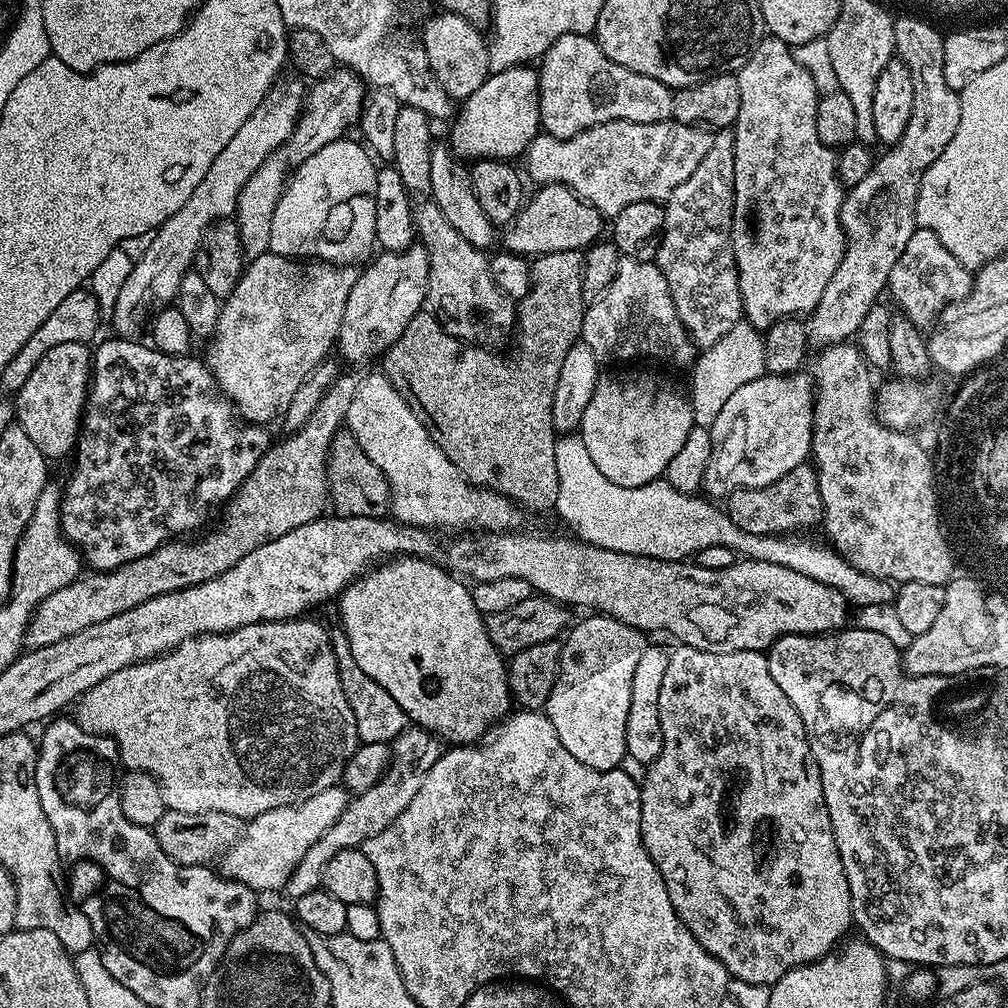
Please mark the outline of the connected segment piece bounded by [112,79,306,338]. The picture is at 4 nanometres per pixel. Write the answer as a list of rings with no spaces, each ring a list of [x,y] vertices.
[[[299,79],[296,80],[272,85],[268,97],[256,107],[250,118],[246,118],[246,122],[242,122],[242,130],[238,130],[238,134],[226,142],[226,150],[222,150],[222,154],[210,162],[210,170],[202,174],[202,182],[194,186],[194,194],[186,198],[186,206],[182,206],[178,214],[151,233],[147,241],[149,244],[137,258],[136,265],[129,270],[128,277],[121,282],[116,301],[112,304],[112,324],[116,327],[117,337],[139,337],[139,332],[143,328],[145,331],[153,313],[171,305],[174,298],[179,297],[180,282],[193,267],[192,259],[196,251],[197,256],[201,251],[206,233],[216,221],[231,217],[237,211],[239,194],[250,176],[262,166],[268,155],[291,138],[305,108],[306,88]]]

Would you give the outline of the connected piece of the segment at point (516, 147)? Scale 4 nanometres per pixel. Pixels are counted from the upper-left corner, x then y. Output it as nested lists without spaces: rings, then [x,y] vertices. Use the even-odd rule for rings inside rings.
[[[517,66],[491,73],[482,86],[459,105],[451,124],[450,147],[465,161],[508,162],[513,159],[511,156],[523,157],[541,131],[539,71],[532,66]]]

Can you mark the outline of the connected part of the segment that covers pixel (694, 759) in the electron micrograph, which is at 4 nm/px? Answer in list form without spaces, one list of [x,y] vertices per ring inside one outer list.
[[[683,646],[677,649],[677,652],[673,651],[669,655],[666,674],[662,677],[662,690],[658,693],[658,718],[662,718],[662,754],[658,754],[654,763],[647,765],[645,780],[640,785],[640,837],[654,866],[658,866],[658,874],[662,874],[662,882],[666,886],[666,894],[670,894],[676,916],[688,927],[693,938],[713,958],[722,962],[731,979],[771,986],[790,970],[803,964],[812,964],[829,955],[849,935],[848,927],[851,929],[854,924],[852,895],[834,838],[830,810],[826,810],[818,762],[812,753],[806,726],[798,710],[794,710],[794,702],[782,694],[782,686],[778,686],[778,682],[774,682],[774,677],[770,675],[768,657],[764,652],[707,652]]]

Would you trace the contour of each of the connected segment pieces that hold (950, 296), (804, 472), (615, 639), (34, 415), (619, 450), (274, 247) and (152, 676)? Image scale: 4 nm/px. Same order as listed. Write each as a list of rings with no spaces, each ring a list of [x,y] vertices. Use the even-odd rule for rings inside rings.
[[[917,227],[916,232],[910,234],[910,242],[906,242],[906,250],[902,250],[902,258],[894,262],[886,288],[896,299],[899,311],[910,322],[925,326],[931,325],[948,305],[966,299],[972,293],[973,279],[973,273],[964,268],[946,246],[942,246],[938,234]]]
[[[805,462],[788,474],[782,474],[778,482],[761,488],[739,488],[726,498],[726,511],[734,526],[759,536],[796,534],[799,528],[812,528],[824,519],[822,494],[818,486],[816,469]]]
[[[585,616],[588,617],[581,624],[573,623],[563,637],[560,669],[554,682],[554,690],[550,690],[546,714],[550,718],[550,726],[554,726],[558,739],[562,741],[562,746],[566,746],[566,750],[570,750],[570,754],[574,754],[574,758],[578,758],[582,766],[605,772],[611,768],[619,768],[624,756],[628,754],[626,714],[630,714],[630,685],[634,682],[634,669],[638,667],[646,647],[646,636],[639,628],[623,624],[613,616]]]
[[[62,342],[62,346],[54,346],[54,374],[50,378],[30,378],[30,382],[22,385],[22,390],[15,393],[14,403],[16,405],[15,423],[30,434],[30,442],[42,450],[46,458],[52,456],[64,456],[73,451],[76,441],[82,431],[84,418],[84,405],[88,403],[88,385],[92,383],[92,354],[93,349],[88,344],[78,342]]]
[[[628,376],[625,380],[601,379],[590,398],[590,404],[586,406],[586,414],[582,414],[578,434],[586,442],[586,450],[590,458],[594,458],[594,466],[598,466],[610,482],[637,488],[665,475],[670,462],[685,445],[692,427],[691,402],[683,391],[675,392],[670,385],[652,376]]]
[[[348,139],[322,146],[291,173],[274,209],[269,252],[349,266],[359,265],[373,255],[372,248],[377,247],[374,194],[378,168],[372,165],[373,157],[363,143]]]
[[[308,619],[268,620],[264,624],[235,628],[232,632],[212,632],[209,636],[196,636],[192,640],[182,642],[177,648],[155,656],[153,660],[143,660],[120,668],[114,674],[102,678],[102,682],[98,682],[80,697],[75,705],[75,719],[87,732],[109,736],[120,752],[120,760],[125,769],[149,772],[155,780],[159,780],[165,809],[173,812],[221,812],[251,818],[266,814],[268,810],[297,804],[327,788],[335,788],[341,783],[345,764],[362,741],[358,734],[354,710],[350,710],[350,702],[346,702],[346,694],[340,689],[338,662],[334,658],[329,629],[324,629],[322,625]]]

